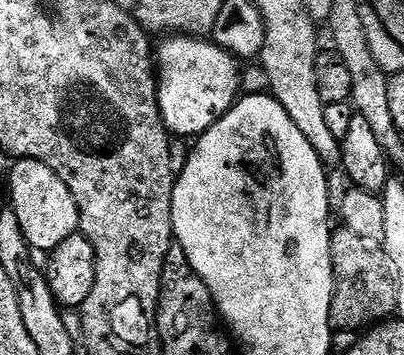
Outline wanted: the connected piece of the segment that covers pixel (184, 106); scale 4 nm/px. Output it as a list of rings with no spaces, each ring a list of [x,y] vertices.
[[[169,37],[155,51],[157,100],[165,127],[173,137],[199,137],[232,109],[239,98],[238,60],[205,37]]]

